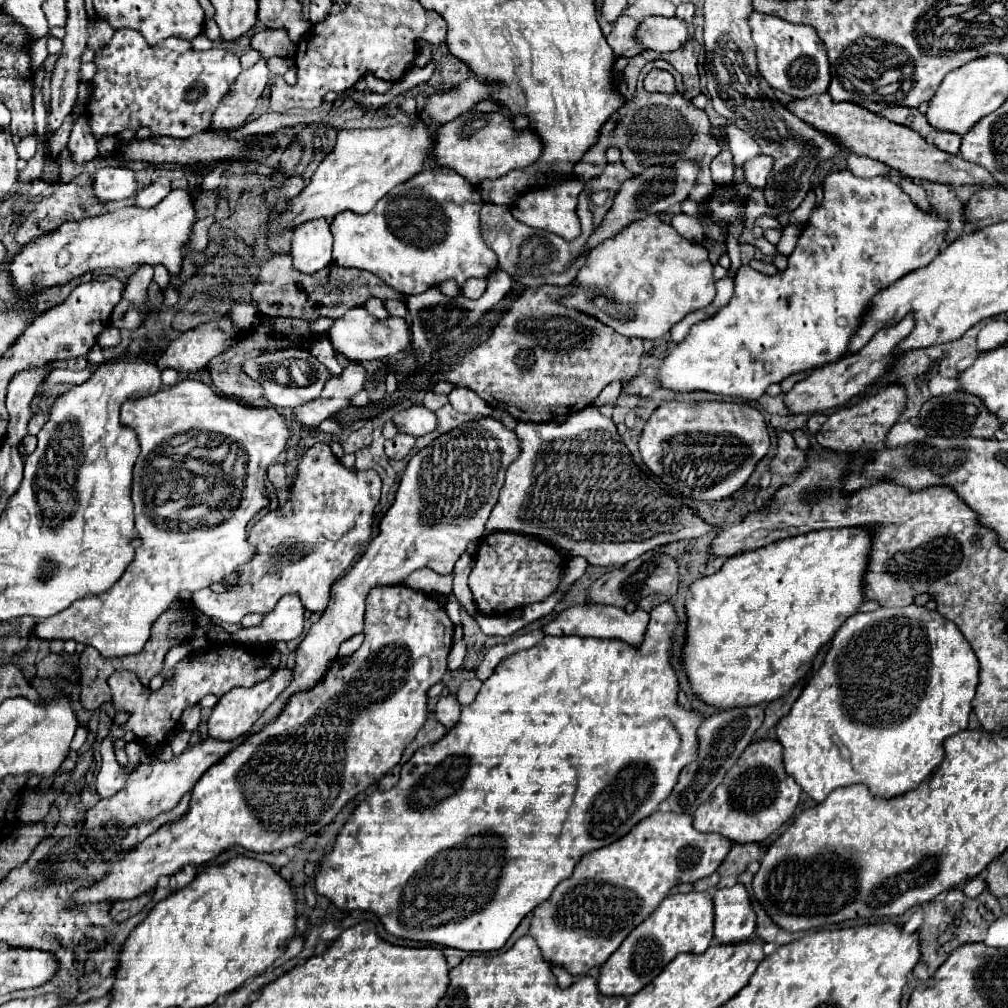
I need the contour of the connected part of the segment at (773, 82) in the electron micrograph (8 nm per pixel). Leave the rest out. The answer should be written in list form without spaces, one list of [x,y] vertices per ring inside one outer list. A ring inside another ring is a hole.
[[[757,11],[749,15],[749,27],[757,49],[759,71],[773,89],[789,93],[795,99],[827,93],[831,81],[829,59],[825,55],[825,43],[821,43],[813,27],[789,23],[785,19],[769,17]]]

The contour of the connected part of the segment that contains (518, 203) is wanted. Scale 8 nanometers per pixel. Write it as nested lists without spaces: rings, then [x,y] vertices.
[[[565,179],[559,185],[551,185],[551,187],[545,187],[545,189],[528,190],[528,193],[519,195],[512,203],[510,209],[512,209],[513,217],[519,219],[521,223],[525,223],[529,227],[547,229],[547,231],[563,237],[565,241],[573,241],[581,233],[581,223],[579,223],[579,217],[575,213],[575,209],[577,209],[577,195],[579,195],[581,189],[583,189],[583,183],[579,179]]]

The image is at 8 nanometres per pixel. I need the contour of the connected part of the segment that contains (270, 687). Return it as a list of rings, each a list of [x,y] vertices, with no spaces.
[[[281,667],[269,679],[265,679],[249,689],[237,687],[237,689],[231,689],[229,693],[225,693],[225,697],[221,697],[217,701],[217,705],[213,707],[213,713],[207,721],[209,737],[217,739],[217,741],[235,741],[241,735],[245,735],[253,727],[253,723],[263,715],[263,711],[277,699],[277,695],[281,695],[281,691],[285,691],[285,687],[289,687],[289,679],[293,679],[293,669]]]

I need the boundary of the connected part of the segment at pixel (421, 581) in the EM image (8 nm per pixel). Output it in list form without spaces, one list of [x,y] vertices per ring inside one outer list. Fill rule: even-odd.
[[[417,569],[407,577],[407,581],[403,585],[407,585],[413,591],[421,591],[421,593],[439,591],[439,593],[449,595],[451,593],[451,583],[453,583],[453,573],[437,575],[431,569]]]

